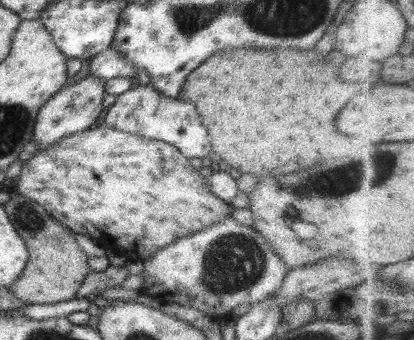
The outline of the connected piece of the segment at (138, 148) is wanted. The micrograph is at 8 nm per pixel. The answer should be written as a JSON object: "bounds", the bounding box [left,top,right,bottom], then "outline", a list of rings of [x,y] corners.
{"bounds":[16,124,233,260],"outline":[[[104,124],[98,127],[92,127],[92,130],[84,130],[84,132],[78,132],[78,134],[68,135],[66,138],[60,138],[58,142],[52,142],[48,148],[44,150],[37,150],[36,154],[26,160],[23,163],[23,167],[20,173],[20,178],[16,182],[16,190],[26,196],[28,200],[36,201],[40,206],[44,207],[44,210],[48,210],[55,220],[60,220],[63,226],[66,226],[72,232],[78,234],[85,234],[90,238],[99,242],[109,254],[118,253],[130,256],[133,260],[142,260],[142,258],[148,258],[151,254],[155,254],[157,250],[176,242],[176,240],[194,234],[216,222],[222,221],[222,219],[231,216],[233,209],[230,208],[231,204],[224,202],[212,194],[210,186],[208,186],[208,180],[206,176],[203,176],[199,169],[192,167],[189,158],[186,158],[180,150],[174,148],[172,144],[168,142],[150,140],[138,136],[137,134],[128,134],[121,130],[116,130],[110,126]]]}

